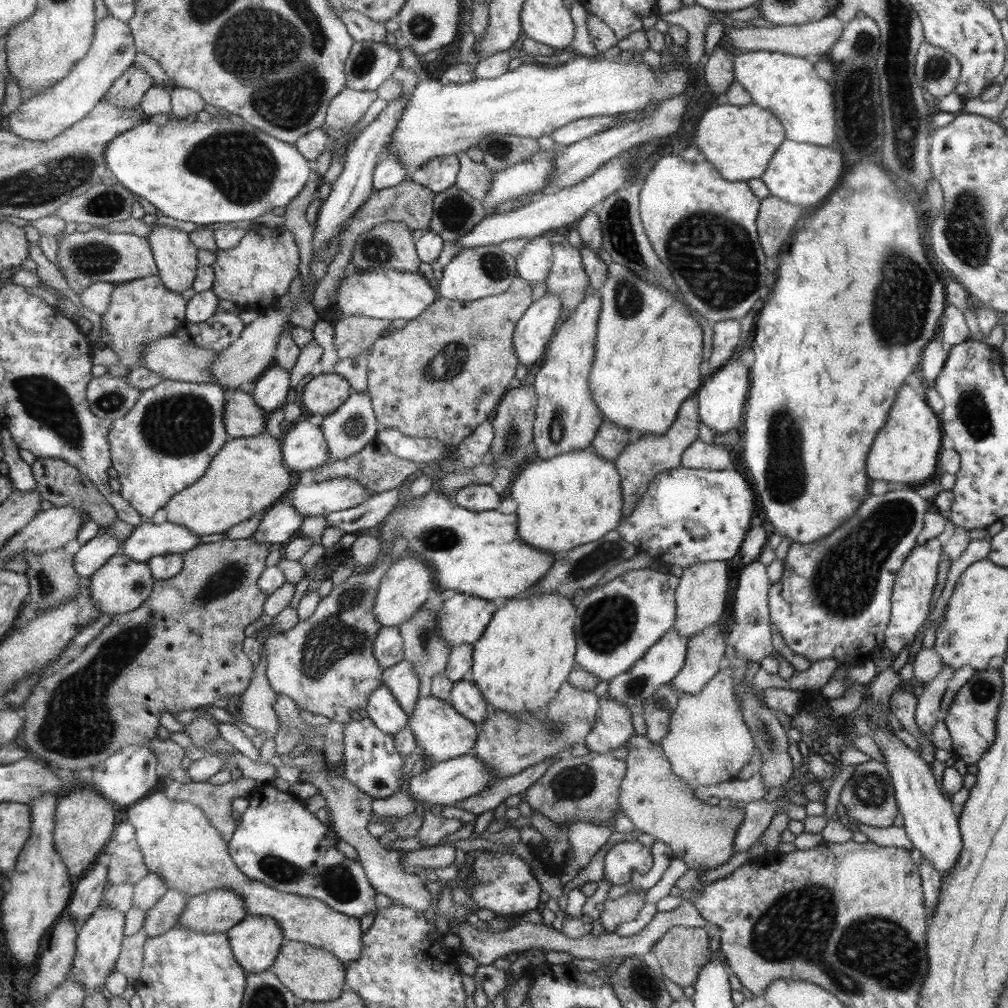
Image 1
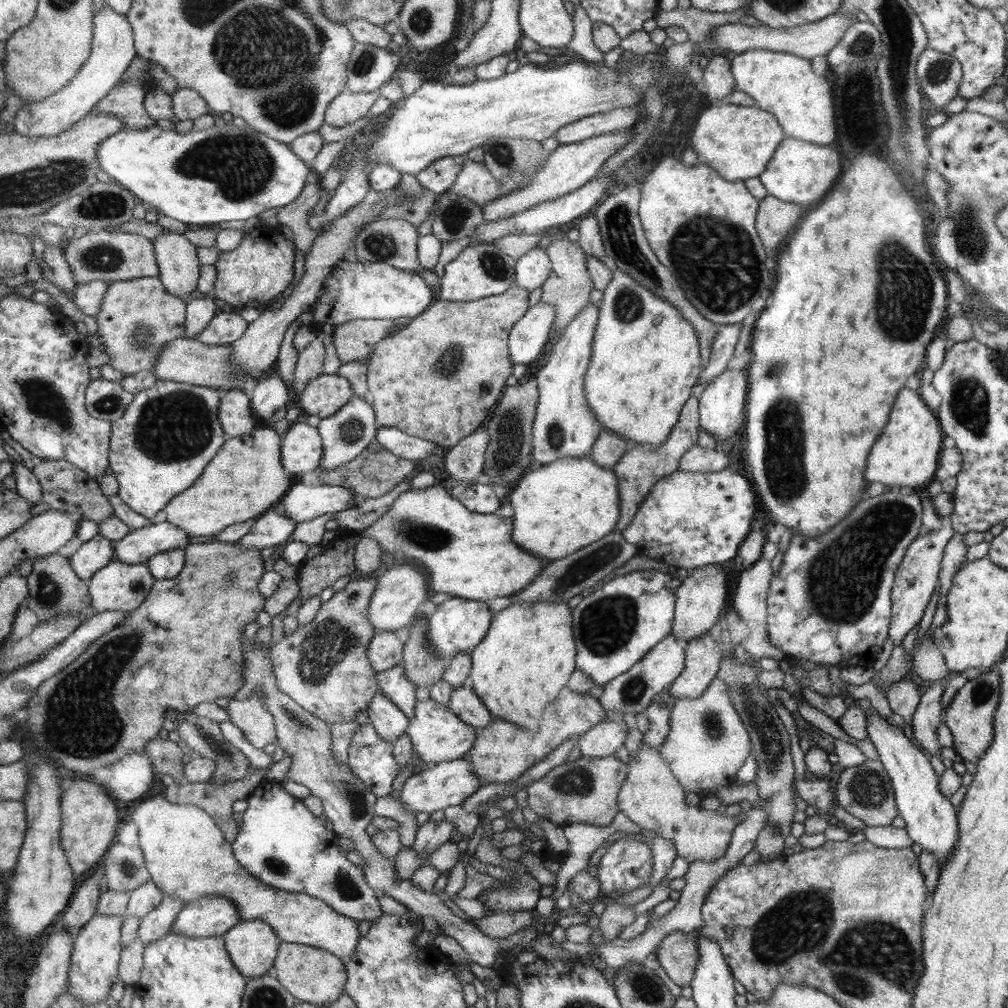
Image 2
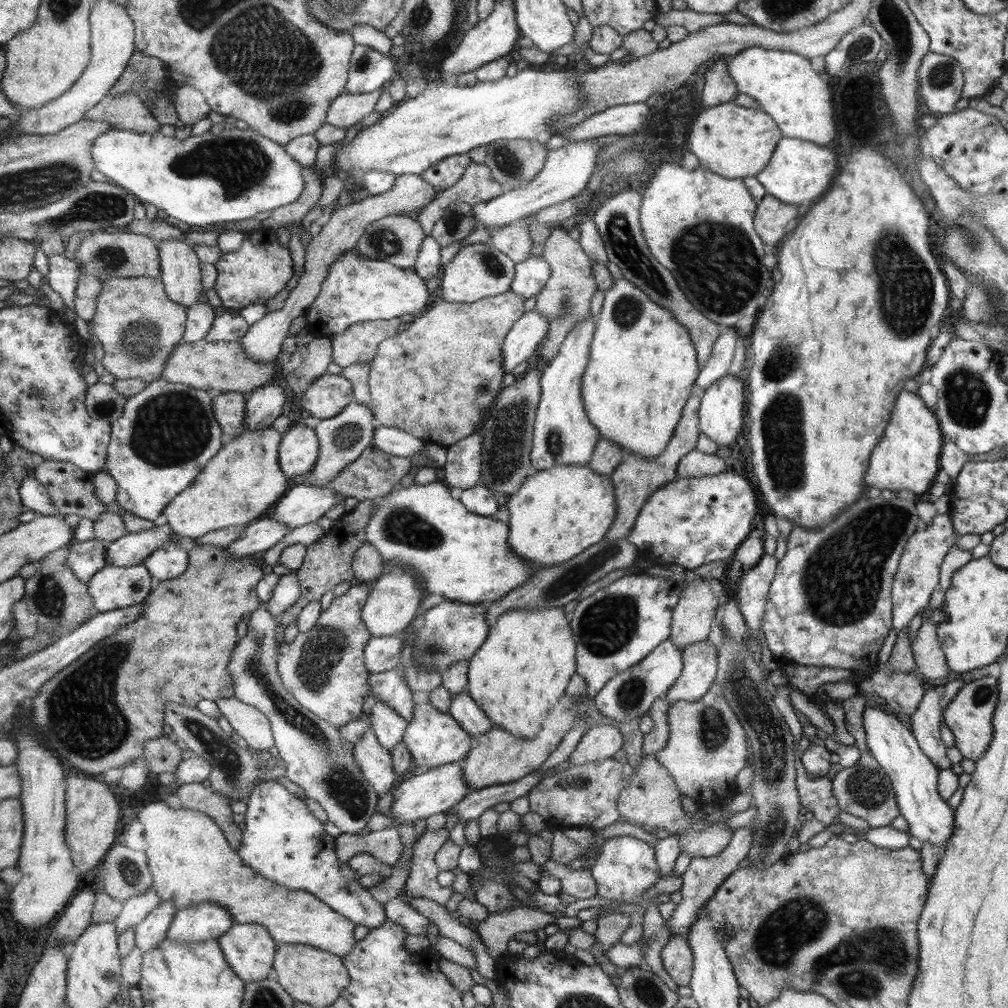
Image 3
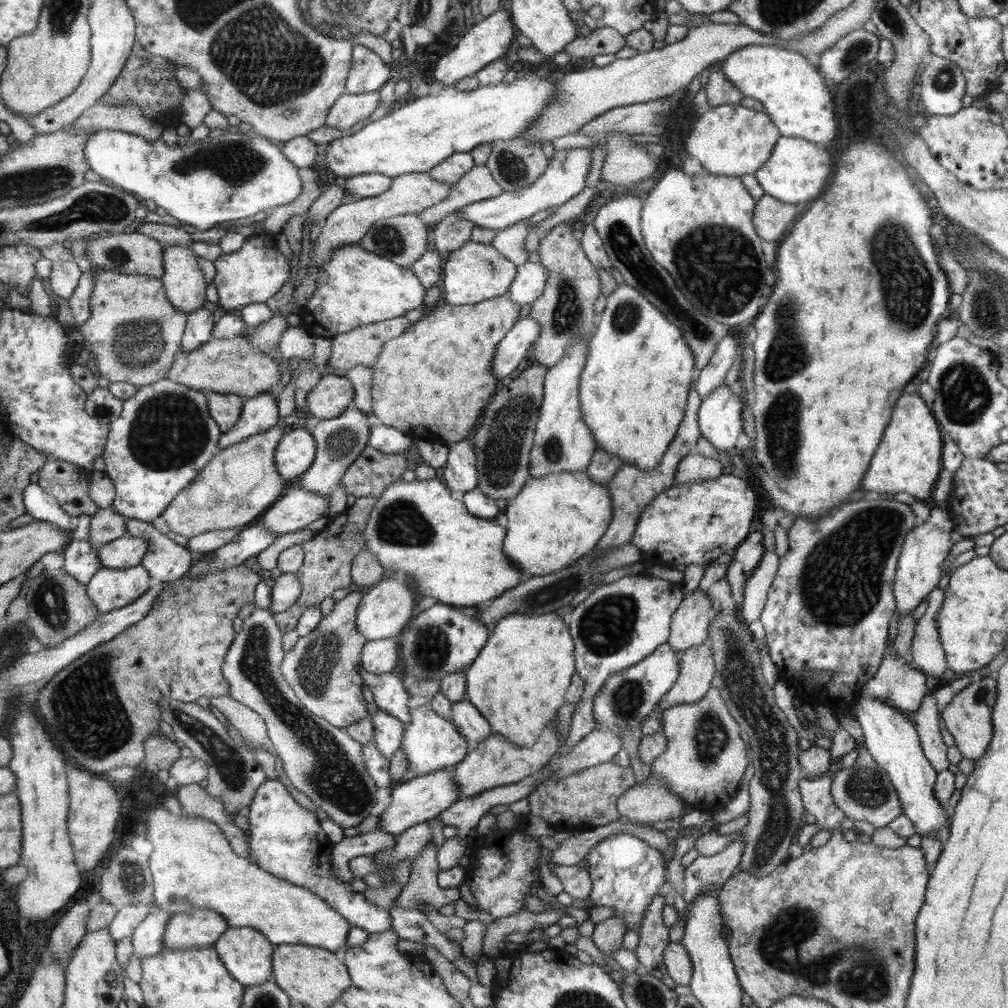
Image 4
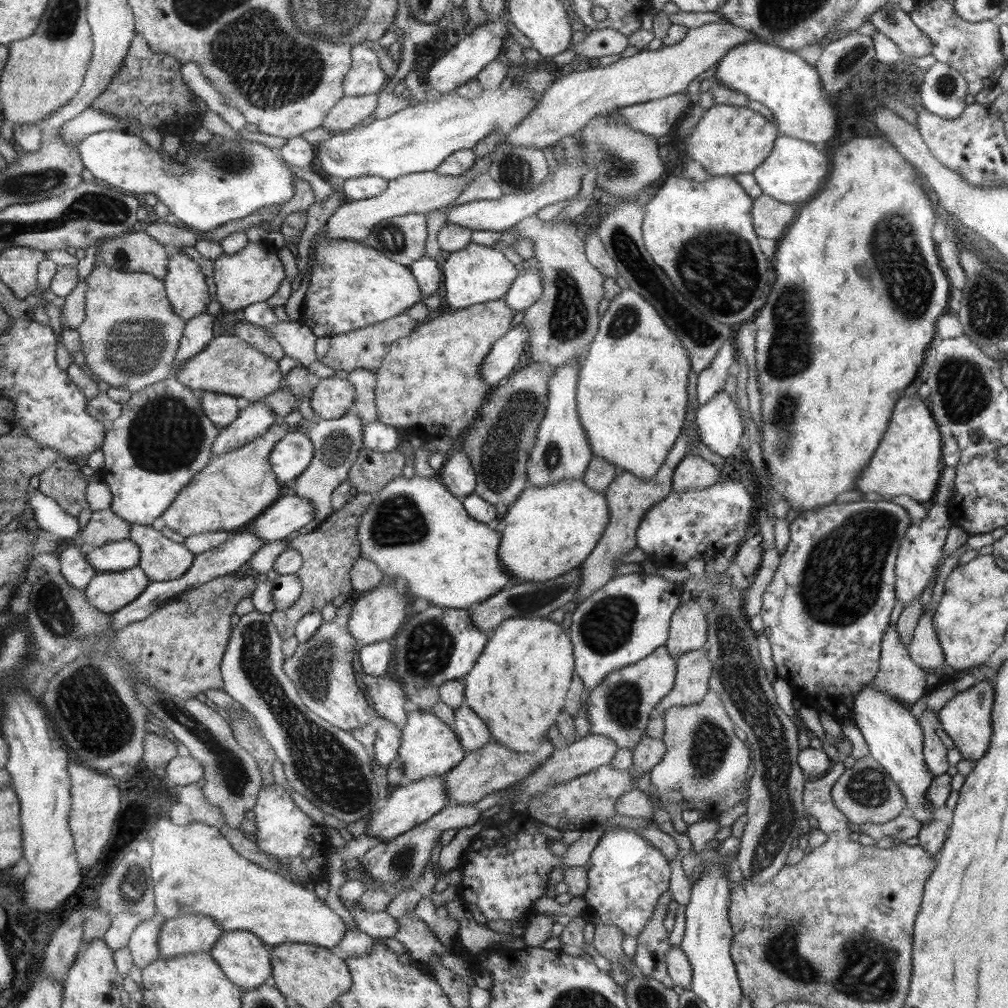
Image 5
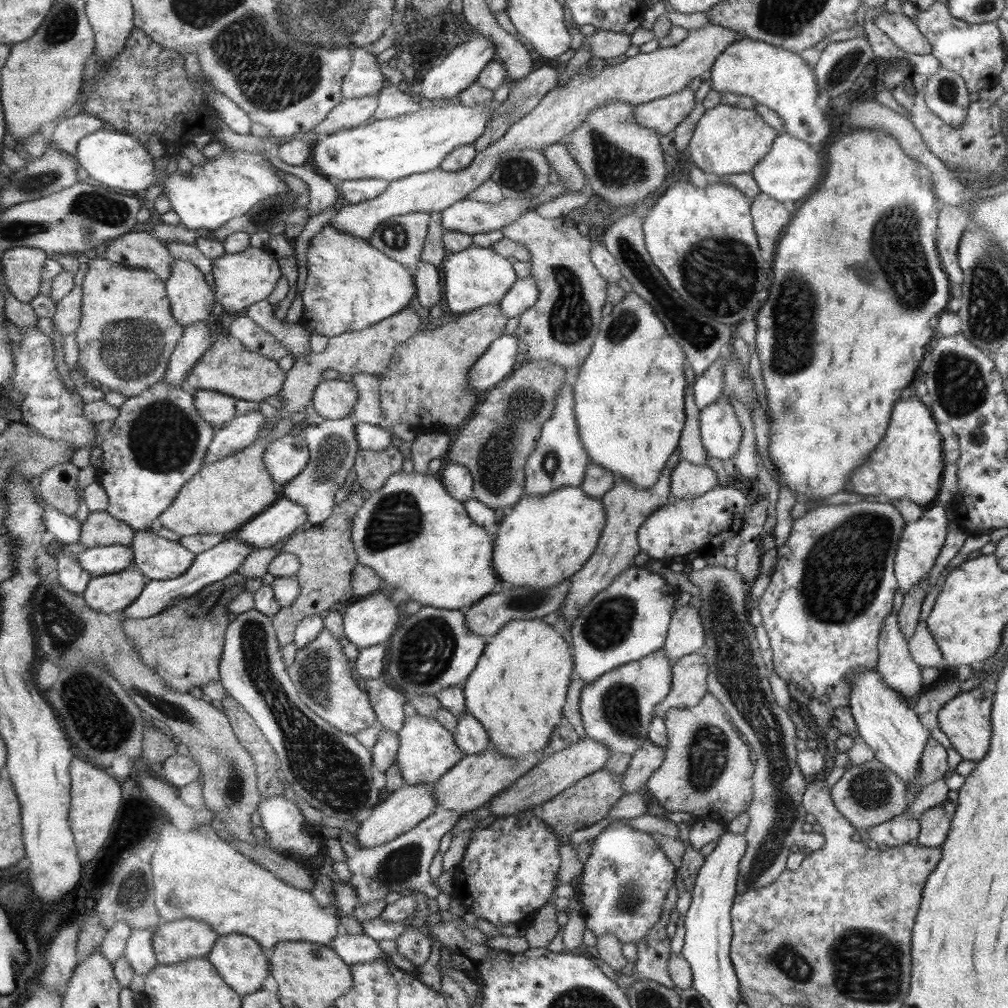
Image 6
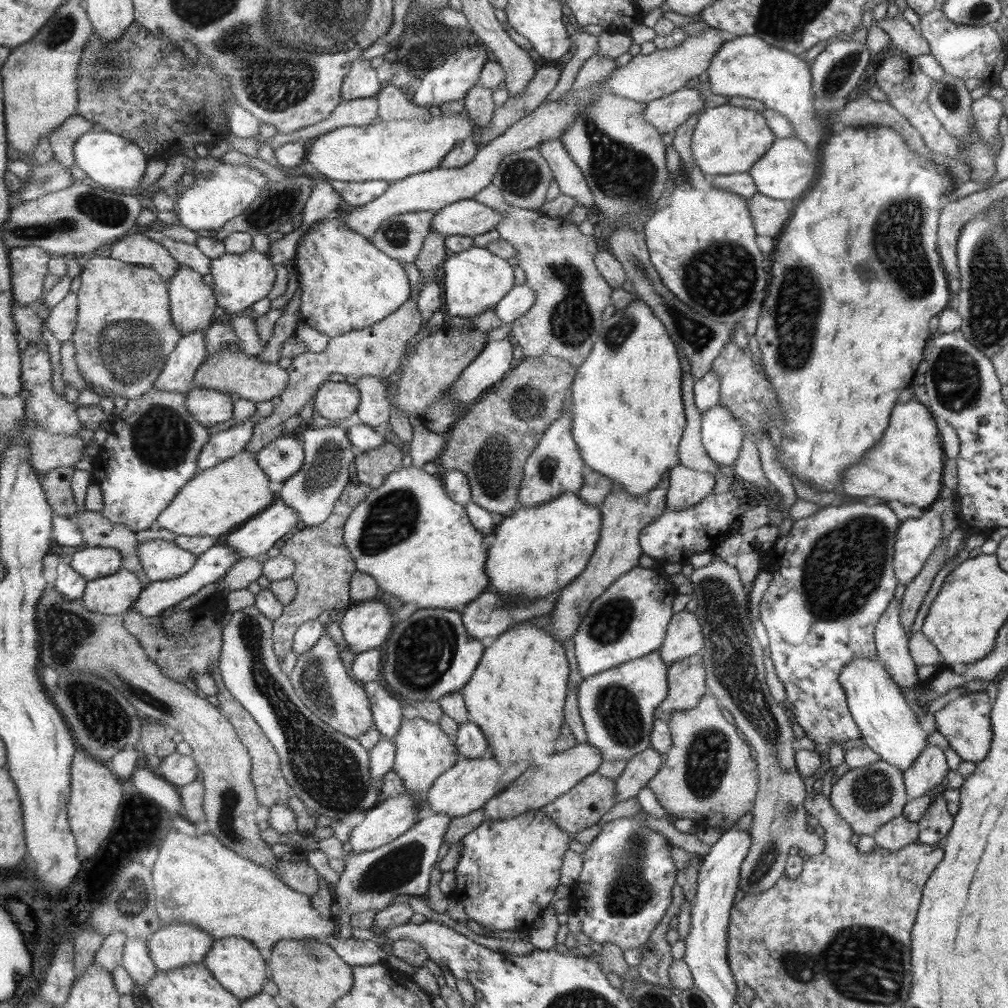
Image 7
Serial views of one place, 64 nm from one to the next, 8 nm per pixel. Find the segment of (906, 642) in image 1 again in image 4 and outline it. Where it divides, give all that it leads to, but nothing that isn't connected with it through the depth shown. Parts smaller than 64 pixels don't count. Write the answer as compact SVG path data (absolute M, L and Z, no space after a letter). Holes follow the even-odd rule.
M935 505L926 522L922 526L912 527L904 538L893 584L893 595L899 610L898 622L902 616L914 612L918 604L938 586L944 559L953 545L950 533L954 528L955 524L948 510Z

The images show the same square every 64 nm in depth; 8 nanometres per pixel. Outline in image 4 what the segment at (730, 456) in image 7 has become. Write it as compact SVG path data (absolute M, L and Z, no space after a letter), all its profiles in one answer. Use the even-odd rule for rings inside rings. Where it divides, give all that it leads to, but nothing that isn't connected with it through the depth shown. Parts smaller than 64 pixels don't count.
M725 383L721 384L701 402L697 414L701 436L719 451L730 452L736 449L734 444L738 442L738 436L744 432L742 402L738 397L738 392L740 392L739 385L727 387Z

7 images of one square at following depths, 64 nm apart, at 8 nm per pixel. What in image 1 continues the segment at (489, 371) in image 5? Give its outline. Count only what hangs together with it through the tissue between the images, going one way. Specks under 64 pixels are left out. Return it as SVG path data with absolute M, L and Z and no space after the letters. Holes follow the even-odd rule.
M545 294L526 309L516 323L512 337L512 344L520 363L528 366L543 357L561 312L562 303L555 294Z

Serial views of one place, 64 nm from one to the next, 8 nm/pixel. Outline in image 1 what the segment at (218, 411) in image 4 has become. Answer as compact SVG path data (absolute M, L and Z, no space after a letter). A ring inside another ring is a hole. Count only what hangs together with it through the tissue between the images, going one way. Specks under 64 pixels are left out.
M225 388L224 427L230 438L249 437L267 430L268 414L253 396L239 388Z

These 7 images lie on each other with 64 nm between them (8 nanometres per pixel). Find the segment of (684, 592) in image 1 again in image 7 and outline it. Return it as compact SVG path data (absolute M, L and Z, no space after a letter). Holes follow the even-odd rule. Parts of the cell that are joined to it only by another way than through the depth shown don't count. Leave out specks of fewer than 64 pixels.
M686 609L673 613L665 640L658 652L666 665L670 666L690 656L700 654L704 649L704 635L695 613Z

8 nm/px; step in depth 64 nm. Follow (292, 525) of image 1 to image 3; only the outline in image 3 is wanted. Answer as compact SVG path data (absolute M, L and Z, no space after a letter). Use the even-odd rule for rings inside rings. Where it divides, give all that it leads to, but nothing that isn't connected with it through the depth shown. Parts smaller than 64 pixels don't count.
M265 514L250 522L242 534L225 548L225 552L233 556L248 556L261 550L268 550L280 542L289 530L285 524Z

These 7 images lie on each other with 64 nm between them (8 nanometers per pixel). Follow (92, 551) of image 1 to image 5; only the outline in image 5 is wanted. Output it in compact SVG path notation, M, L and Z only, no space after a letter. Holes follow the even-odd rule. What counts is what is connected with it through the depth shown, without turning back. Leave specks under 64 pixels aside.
M71 541L67 549L59 556L61 575L78 590L85 590L88 583L96 576L97 570L87 561L87 547L73 547L76 541Z

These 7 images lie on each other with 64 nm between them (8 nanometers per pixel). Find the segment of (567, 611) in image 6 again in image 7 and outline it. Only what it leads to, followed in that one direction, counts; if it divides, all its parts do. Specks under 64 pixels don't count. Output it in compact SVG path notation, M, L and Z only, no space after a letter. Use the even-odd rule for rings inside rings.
M669 472L647 494L632 496L627 490L610 492L605 501L599 505L602 515L600 538L596 543L596 550L592 553L586 568L572 581L559 591L555 608L550 613L551 625L548 633L556 641L572 639L578 631L578 624L586 617L590 605L596 600L621 574L632 570L638 563L641 551L639 536L642 529L658 518L667 510L666 495L669 487Z

